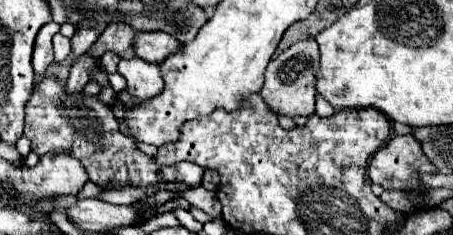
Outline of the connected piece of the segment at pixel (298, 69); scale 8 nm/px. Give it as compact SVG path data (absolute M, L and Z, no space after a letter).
M316 40L296 42L288 50L284 50L280 56L270 60L266 74L264 74L264 84L262 84L260 96L266 100L266 104L276 114L308 116L314 112L314 104L316 104L316 72L318 72L318 68L320 68L320 52L318 52Z

